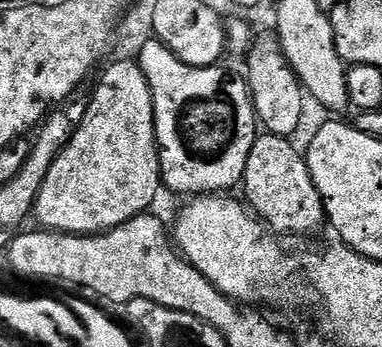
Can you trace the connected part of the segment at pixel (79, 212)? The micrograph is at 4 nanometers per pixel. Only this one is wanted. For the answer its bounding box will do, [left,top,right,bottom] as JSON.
[35,59,163,236]

